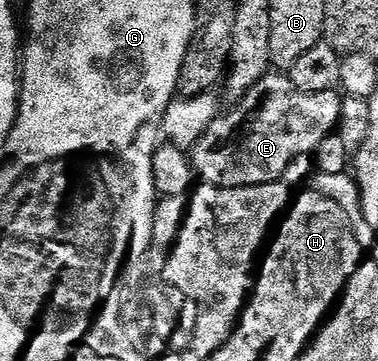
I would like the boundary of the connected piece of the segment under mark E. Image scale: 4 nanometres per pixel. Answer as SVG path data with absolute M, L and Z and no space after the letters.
M287 74L263 76L224 116L216 115L209 130L189 149L194 175L218 188L279 182L293 158L318 153L325 137L338 129L343 101L338 91L309 94L297 90Z

